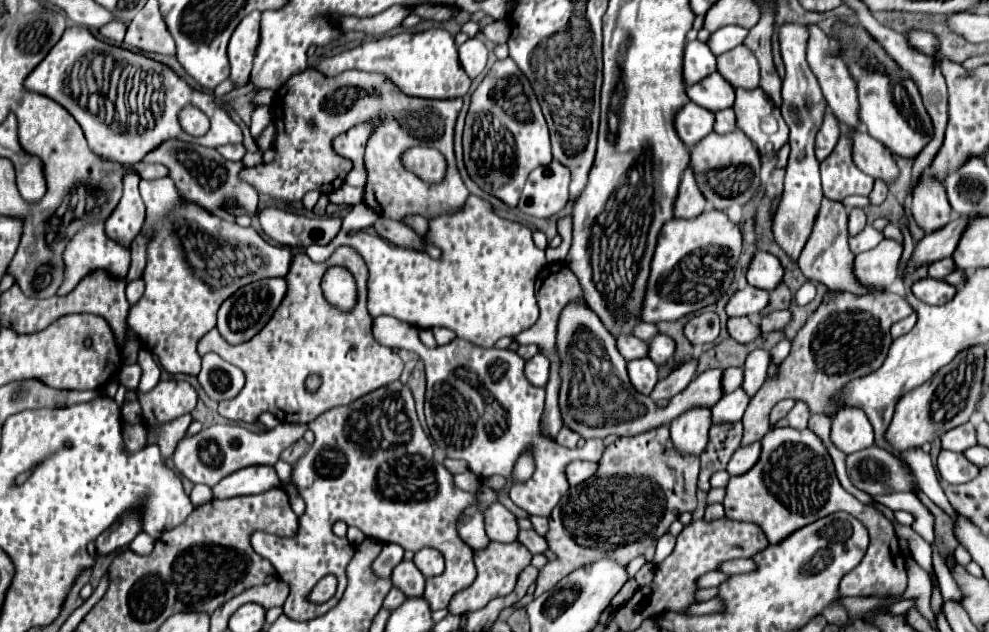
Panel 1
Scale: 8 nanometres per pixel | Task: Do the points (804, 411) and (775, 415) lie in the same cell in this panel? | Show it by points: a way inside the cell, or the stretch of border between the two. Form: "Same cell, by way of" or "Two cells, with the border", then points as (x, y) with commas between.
Two cells, with the border (777, 427), (778, 422), (782, 420), (782, 418), (785, 418), (788, 415), (788, 412), (790, 412), (790, 410), (794, 407), (795, 401)

